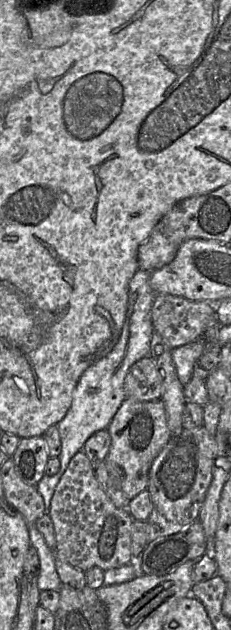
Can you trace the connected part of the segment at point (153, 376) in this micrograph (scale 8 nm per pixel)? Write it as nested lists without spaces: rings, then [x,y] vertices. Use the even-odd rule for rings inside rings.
[[[149,355],[137,361],[125,378],[126,397],[138,401],[160,400],[162,376],[155,360]]]

